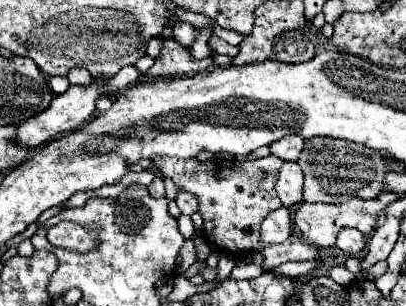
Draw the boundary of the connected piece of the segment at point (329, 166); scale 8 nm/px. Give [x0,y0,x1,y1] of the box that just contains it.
[298,137,386,203]

